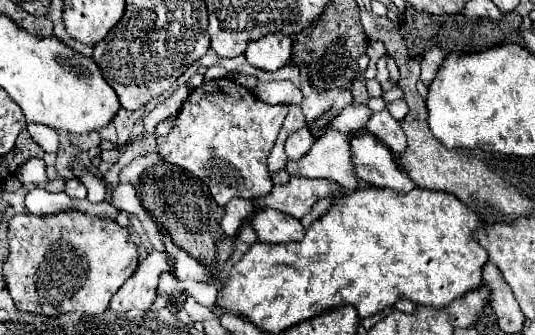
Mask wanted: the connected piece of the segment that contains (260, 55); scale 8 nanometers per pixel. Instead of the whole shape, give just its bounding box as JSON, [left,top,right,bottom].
[245,32,293,70]

